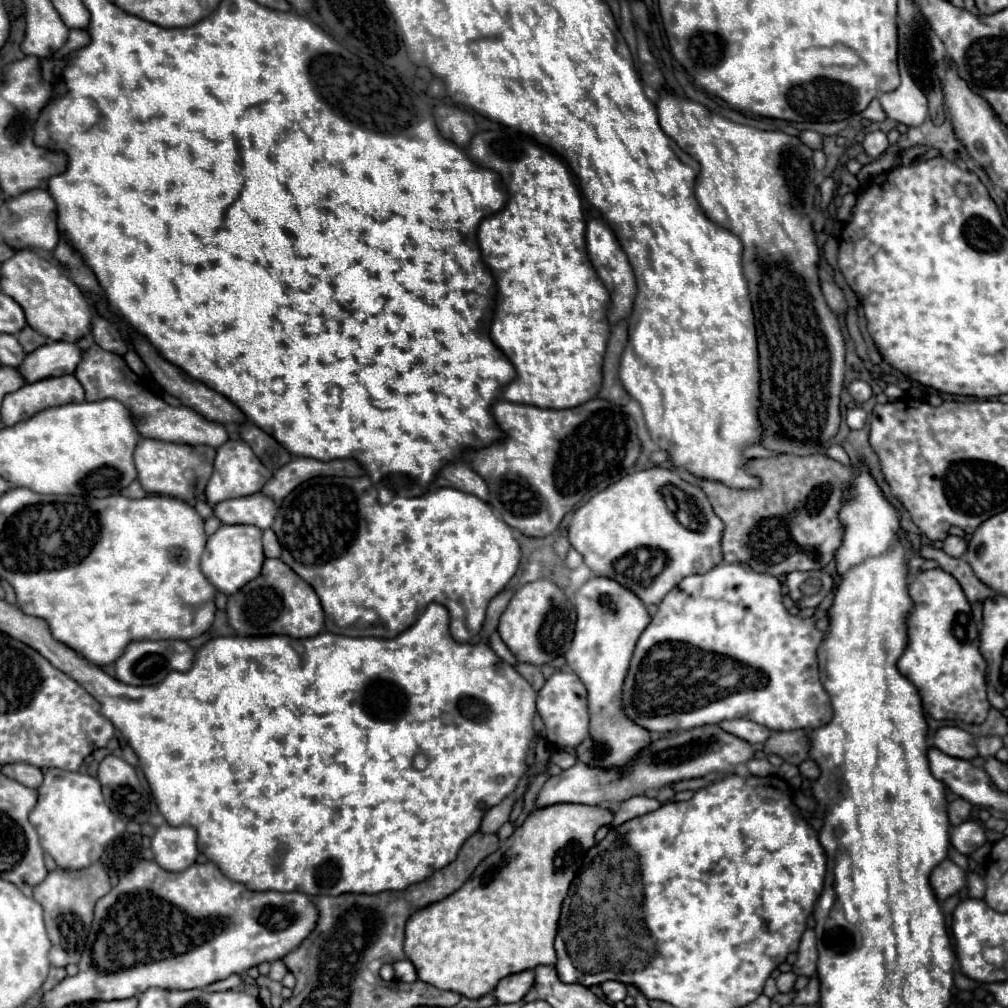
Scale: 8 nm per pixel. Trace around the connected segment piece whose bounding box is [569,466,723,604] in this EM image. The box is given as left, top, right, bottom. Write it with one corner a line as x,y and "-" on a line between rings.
649,468
627,474
619,482
595,494
587,504
575,510
569,524
569,544
583,554
585,564
597,574
615,578
613,564
637,548
659,550
665,554
665,566
655,576
653,592
637,592
649,604
659,604
679,580
695,572
709,572
723,560
721,554
723,522
715,516
707,494
685,482
675,470

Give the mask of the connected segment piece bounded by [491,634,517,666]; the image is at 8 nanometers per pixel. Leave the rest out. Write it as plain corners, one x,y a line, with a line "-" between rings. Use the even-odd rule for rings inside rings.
491,634
491,648
505,660
505,662
509,662
509,664
517,664
517,660
515,660
515,656
511,654
511,650
503,644
503,640
499,640
499,636
497,634

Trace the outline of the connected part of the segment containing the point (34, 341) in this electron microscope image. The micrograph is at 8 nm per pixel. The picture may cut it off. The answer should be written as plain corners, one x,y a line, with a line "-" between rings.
25,326
21,332
17,332
17,334
15,334
15,338
19,340
19,344
23,346
23,350
25,350
27,354
31,354
31,352
33,352
33,350
37,350
39,346
47,344
47,338
45,338
45,336
41,336
39,332
35,332
31,326

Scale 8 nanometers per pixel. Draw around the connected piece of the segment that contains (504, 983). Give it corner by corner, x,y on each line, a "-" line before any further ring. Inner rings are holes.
533,970
511,974
511,976
503,978
497,984
497,988
493,990
495,1002
497,1004
515,1004
529,992
531,984
533,984

